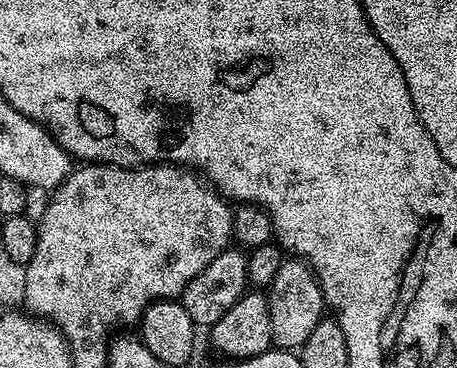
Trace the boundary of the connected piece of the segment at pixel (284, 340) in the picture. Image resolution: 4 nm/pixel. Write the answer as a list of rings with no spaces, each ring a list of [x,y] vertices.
[[[301,259],[283,260],[275,277],[268,286],[270,303],[270,340],[279,350],[298,351],[302,344],[316,331],[316,327],[324,320],[328,306],[322,298],[322,288],[318,275]]]

